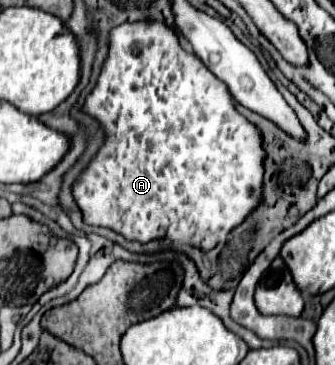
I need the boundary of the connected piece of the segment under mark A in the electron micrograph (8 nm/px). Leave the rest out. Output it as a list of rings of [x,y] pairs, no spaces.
[[[140,20],[138,24],[120,24],[110,30],[108,56],[102,64],[96,86],[86,96],[82,110],[100,122],[106,136],[98,154],[90,160],[86,170],[72,184],[74,202],[82,210],[82,218],[86,224],[110,228],[122,234],[126,240],[136,240],[140,244],[146,244],[150,240],[168,240],[198,248],[202,252],[210,252],[220,240],[226,240],[226,236],[236,228],[236,224],[242,224],[242,220],[246,220],[246,216],[254,212],[254,208],[258,208],[258,200],[262,200],[262,176],[264,176],[262,160],[266,158],[266,152],[262,148],[262,136],[258,128],[254,128],[254,124],[250,124],[242,114],[238,114],[234,98],[230,96],[226,84],[214,78],[212,72],[208,72],[208,68],[198,60],[194,52],[186,52],[180,46],[176,32],[166,28],[166,24],[146,24],[146,20]]]

